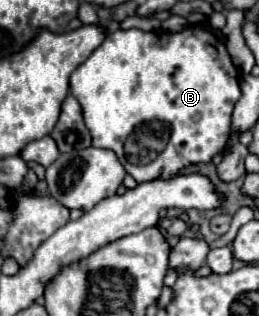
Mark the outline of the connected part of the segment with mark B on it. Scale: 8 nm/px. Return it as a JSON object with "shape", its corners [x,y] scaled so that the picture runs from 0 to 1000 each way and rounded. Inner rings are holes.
{"shape":[[[714,85],[683,104],[452,92],[313,199],[274,237],[274,301],[313,326],[328,396],[344,402],[359,465],[444,478],[483,541],[529,579],[653,566],[737,522],[815,516],[815,503],[884,446],[892,358],[931,307],[923,225],[884,187],[869,136],[799,85]]]}

